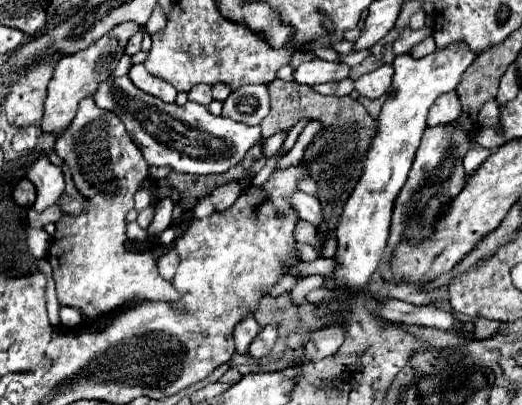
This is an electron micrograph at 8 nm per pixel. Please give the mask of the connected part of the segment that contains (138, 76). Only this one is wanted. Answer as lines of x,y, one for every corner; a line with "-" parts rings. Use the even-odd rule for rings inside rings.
135,65
135,67
129,71
129,79
131,79
141,91
145,91
145,93
149,93
149,95
153,95
153,97
159,97
159,99
163,99
163,101
167,101
167,103
175,101
175,95
177,95
175,87
171,87
171,83
167,83
167,81
155,77
155,75
151,75
151,73
145,69
145,65

